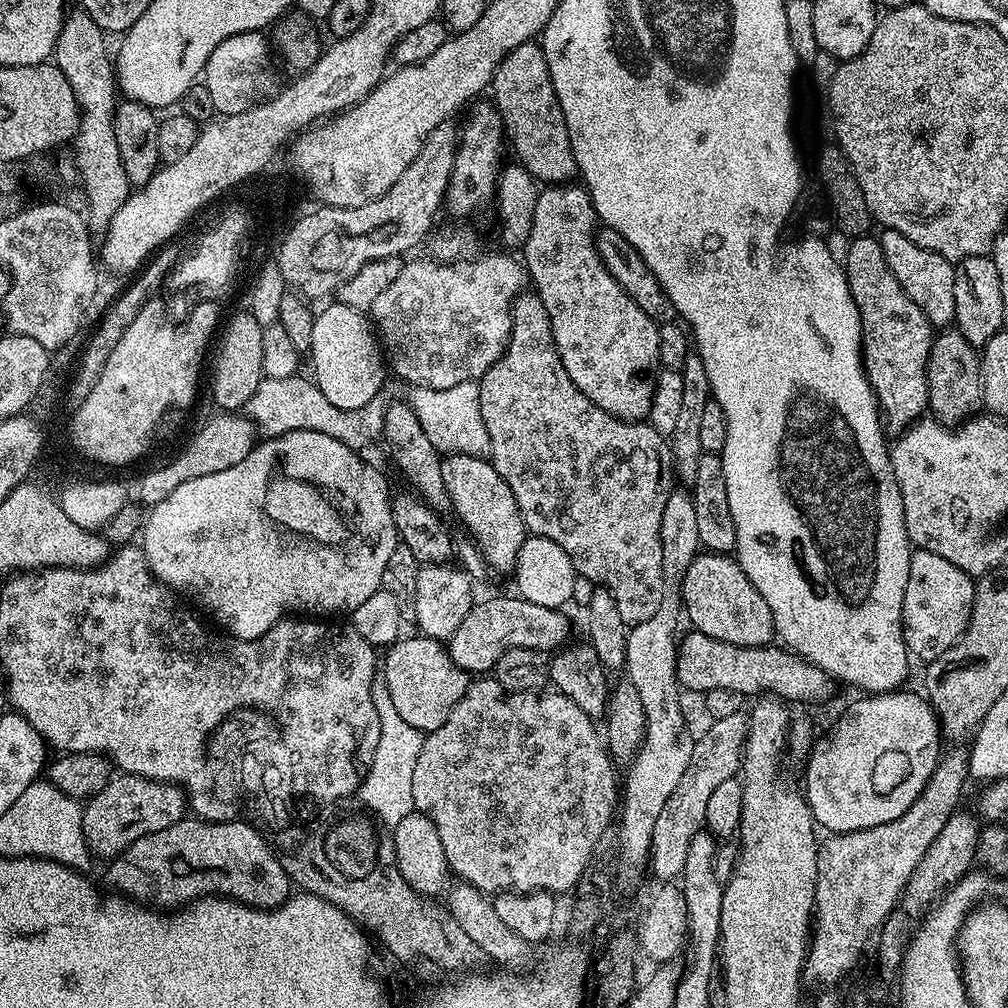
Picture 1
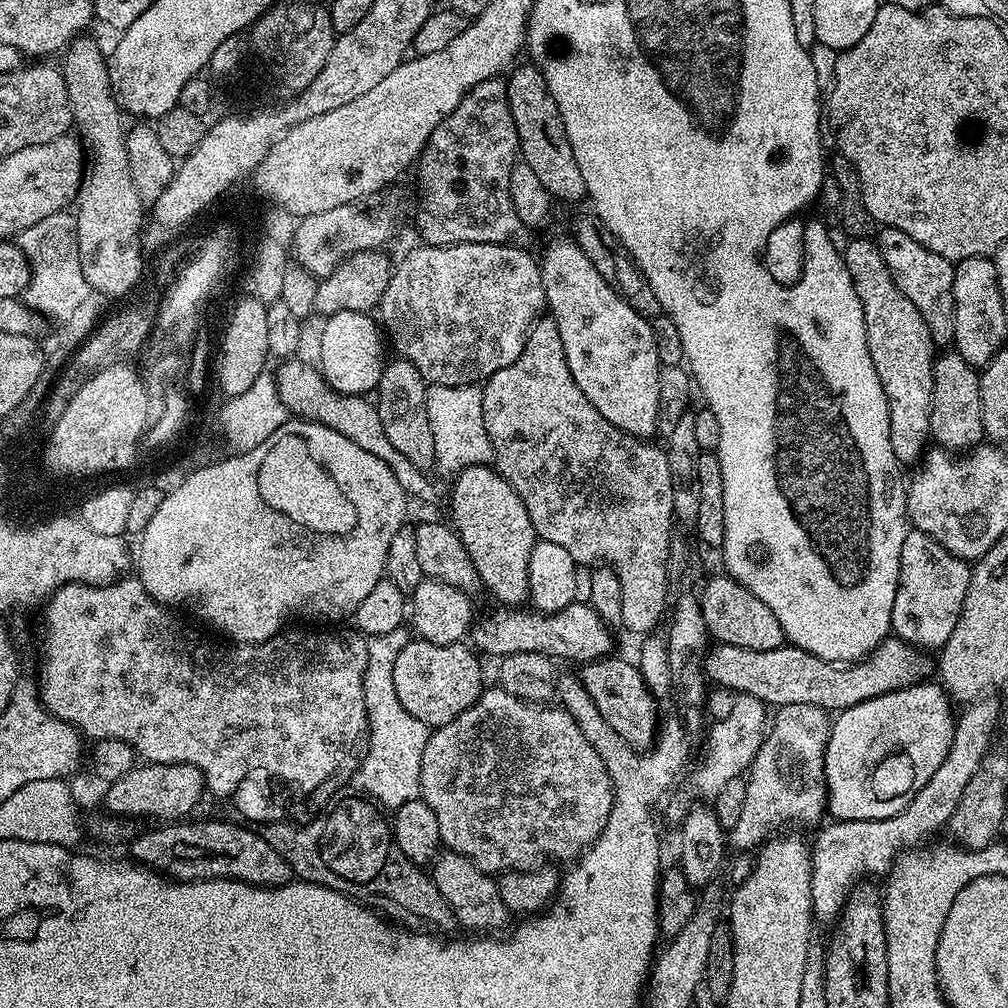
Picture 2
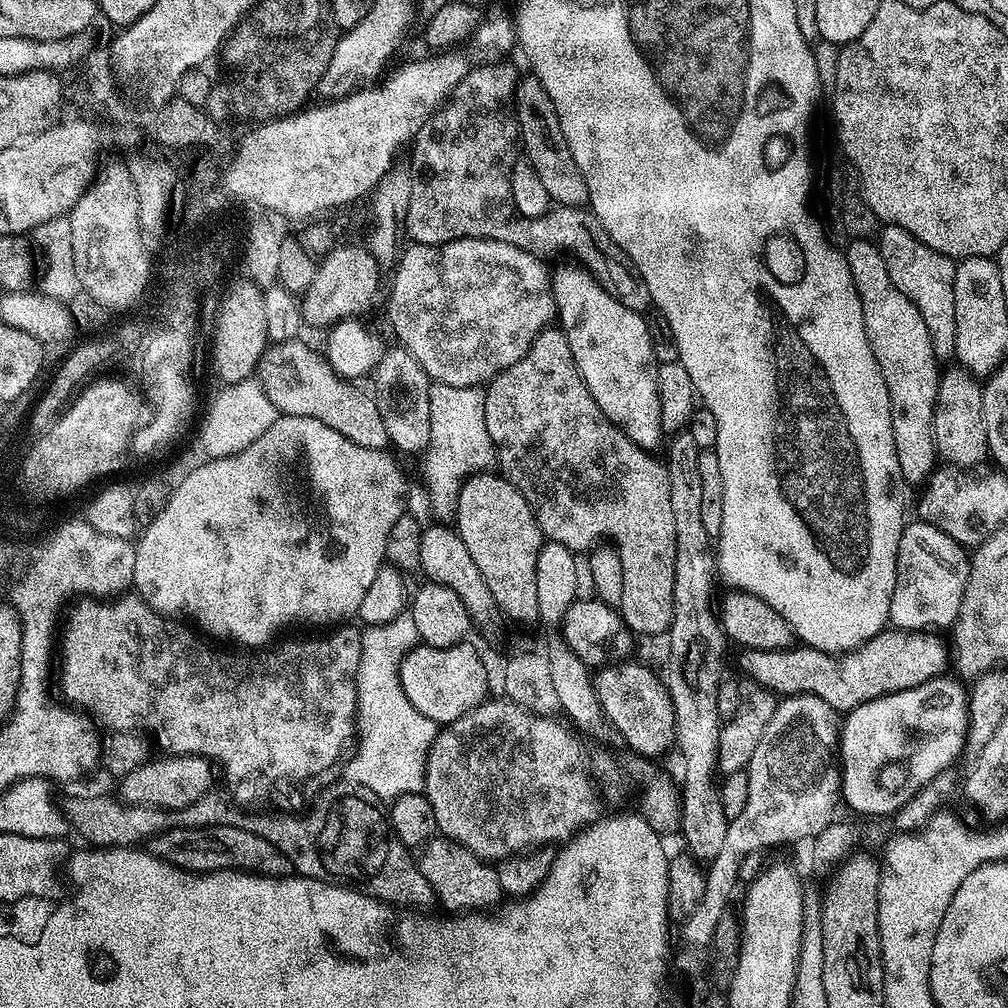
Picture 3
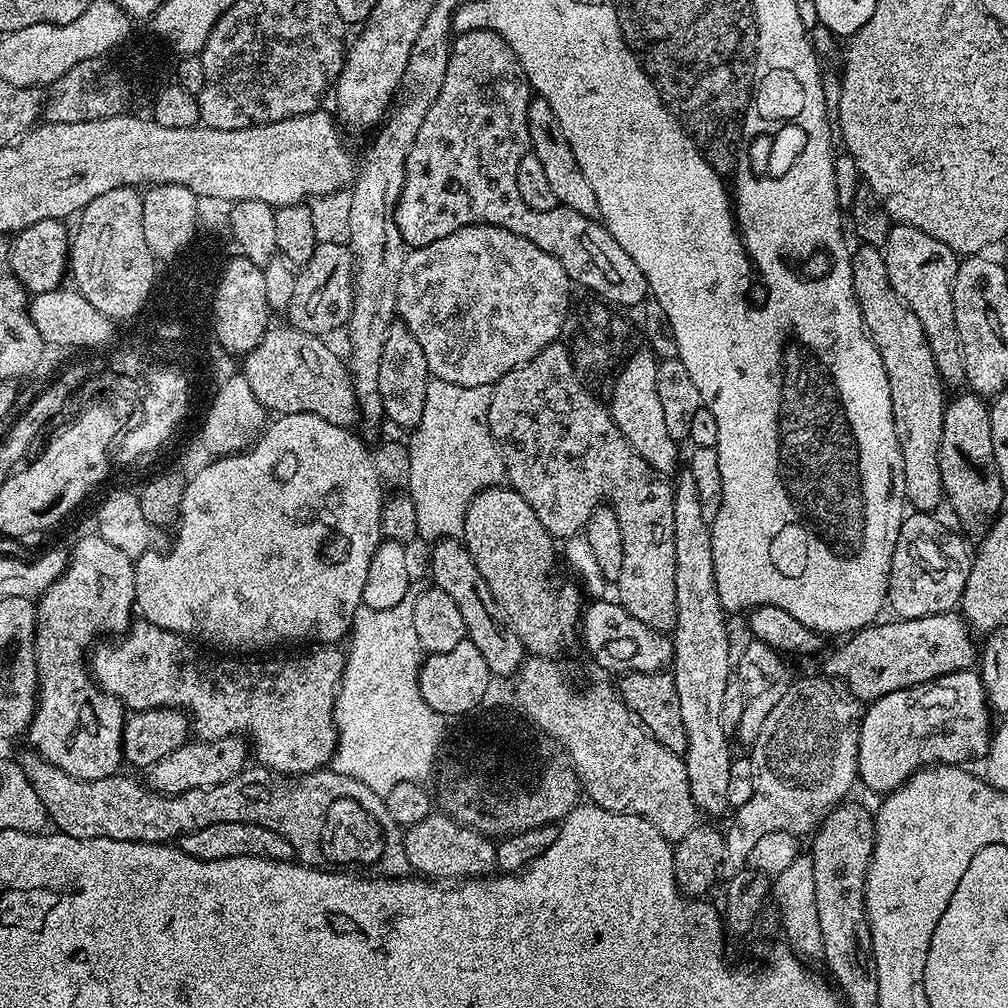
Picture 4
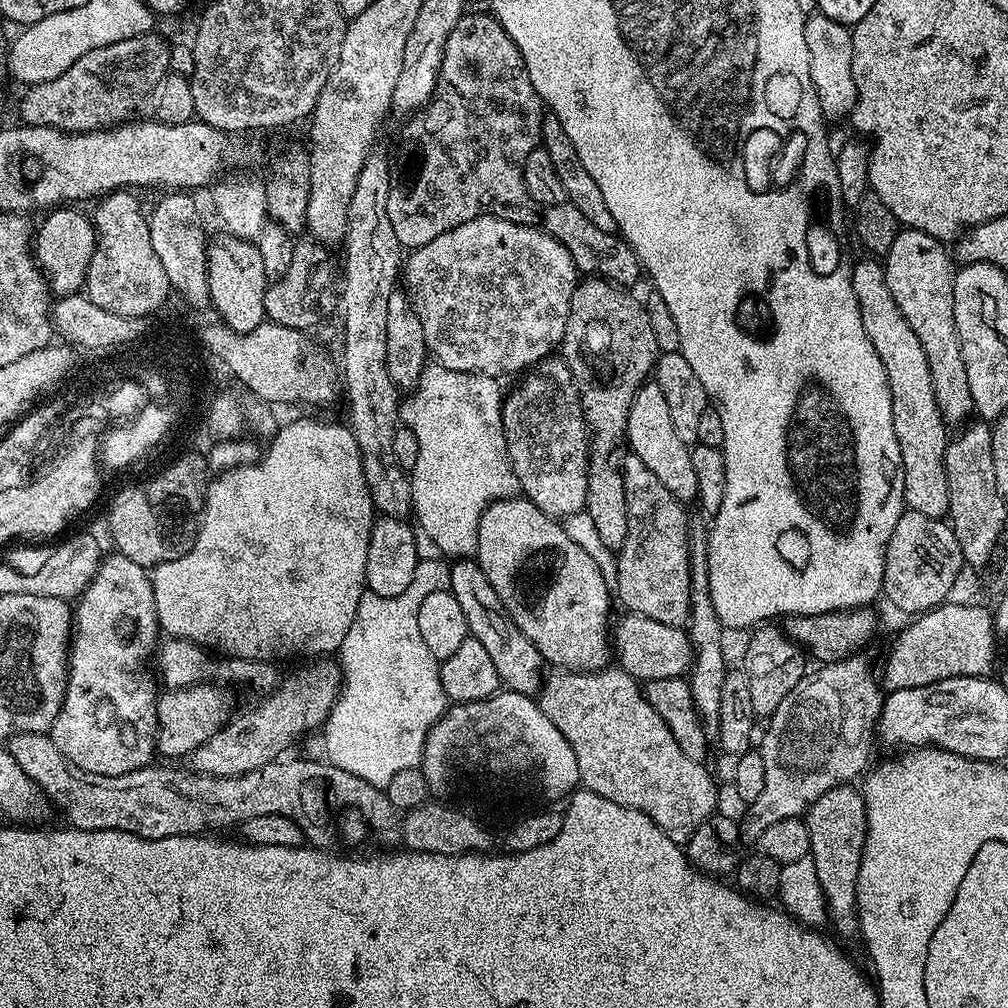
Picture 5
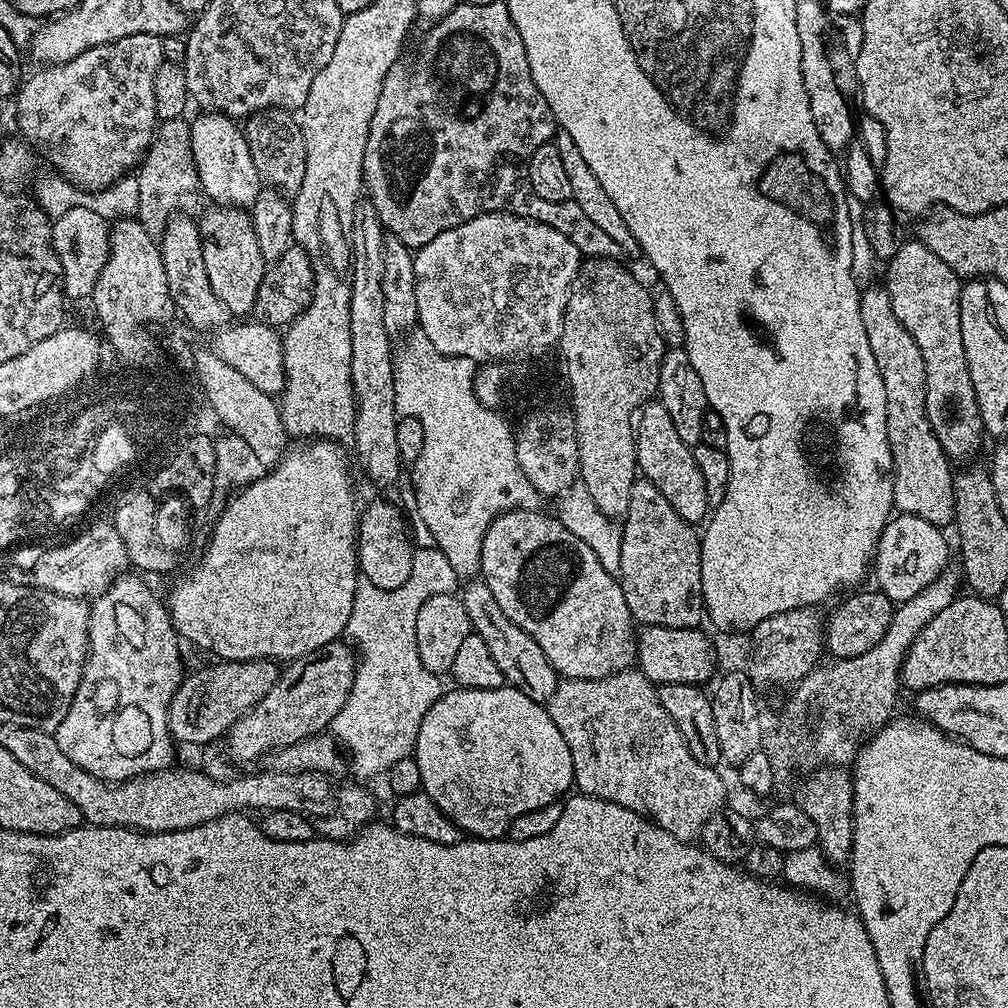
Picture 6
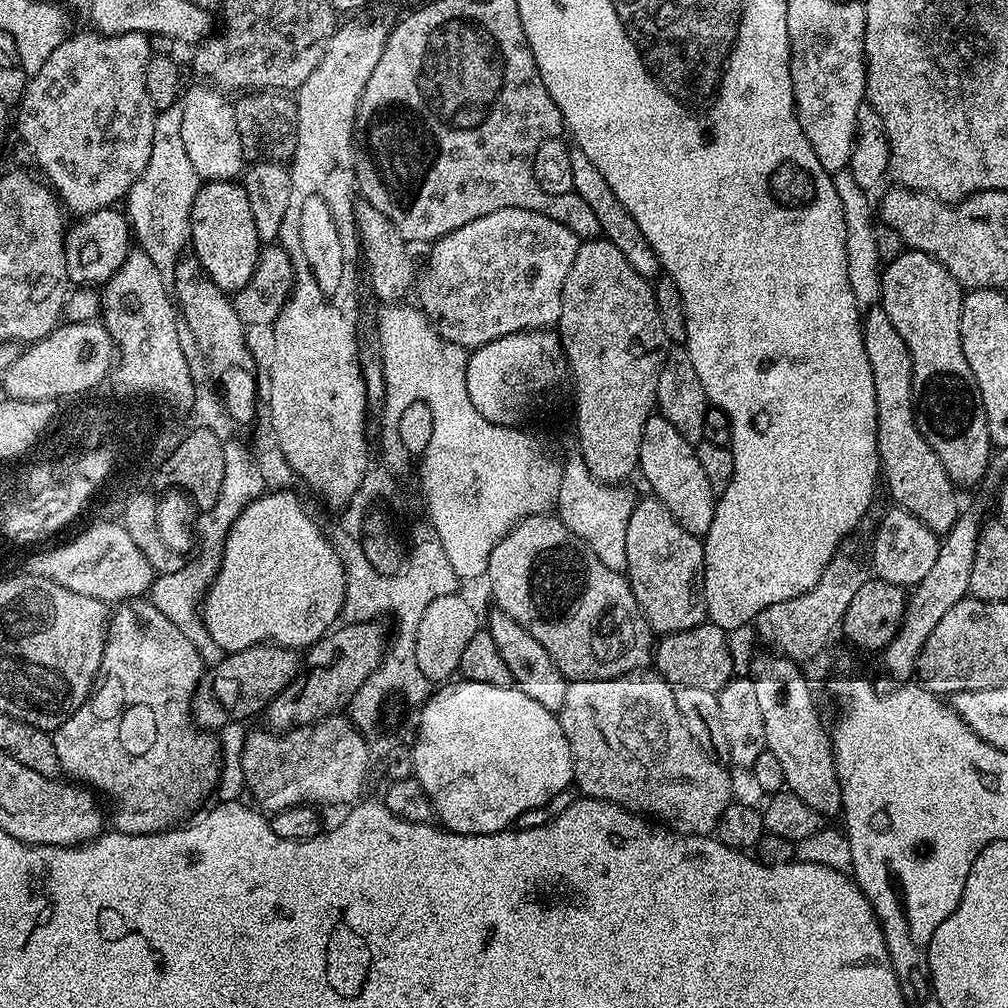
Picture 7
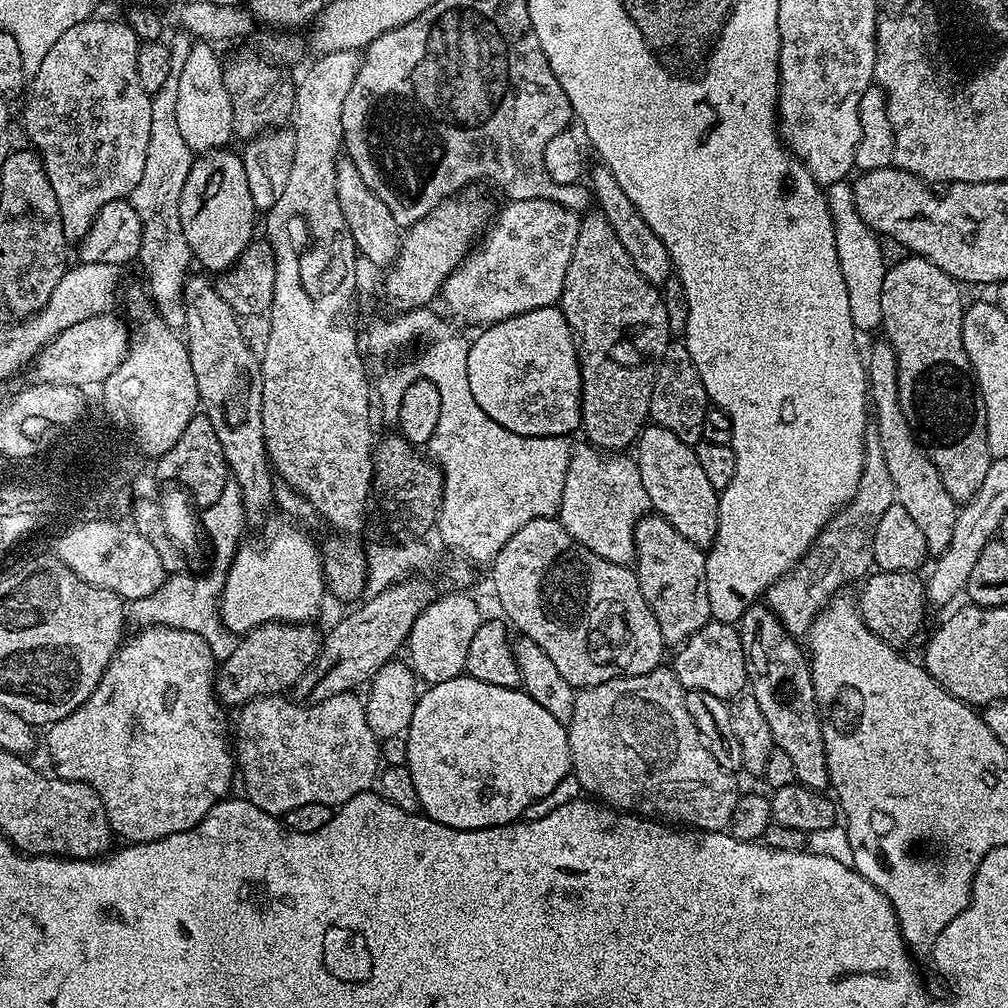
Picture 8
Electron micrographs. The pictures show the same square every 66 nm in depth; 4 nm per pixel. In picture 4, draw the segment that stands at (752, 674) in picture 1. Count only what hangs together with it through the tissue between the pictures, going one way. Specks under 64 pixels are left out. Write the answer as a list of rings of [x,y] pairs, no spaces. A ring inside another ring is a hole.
[[[955,611],[923,616],[917,620],[896,618],[893,621],[893,624],[877,623],[860,629],[851,638],[845,639],[845,644],[828,660],[829,670],[834,675],[841,676],[845,686],[863,702],[877,700],[879,696],[885,696],[894,690],[926,684],[930,680],[937,680],[939,676],[948,676],[951,672],[963,672],[977,663],[978,646],[972,642],[974,638],[967,623]]]

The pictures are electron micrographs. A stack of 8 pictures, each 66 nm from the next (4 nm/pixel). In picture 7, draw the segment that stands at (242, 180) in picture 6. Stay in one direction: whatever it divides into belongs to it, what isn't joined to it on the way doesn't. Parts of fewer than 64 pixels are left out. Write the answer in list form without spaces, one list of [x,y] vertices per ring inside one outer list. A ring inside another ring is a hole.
[[[196,82],[182,96],[182,141],[187,157],[200,178],[236,180],[245,171],[246,153],[238,134],[238,122],[233,101],[225,93],[204,82]],[[229,100],[229,101],[228,101]],[[241,171],[241,172],[240,172]],[[240,172],[240,173],[239,173]]]

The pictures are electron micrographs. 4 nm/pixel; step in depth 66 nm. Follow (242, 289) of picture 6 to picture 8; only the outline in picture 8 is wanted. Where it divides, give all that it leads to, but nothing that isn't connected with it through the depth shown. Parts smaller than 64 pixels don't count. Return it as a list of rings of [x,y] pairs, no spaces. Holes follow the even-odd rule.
[[[221,146],[193,159],[179,205],[182,231],[195,263],[209,268],[204,270],[212,274],[227,273],[231,269],[228,267],[241,259],[254,240],[252,231],[258,228],[258,210],[250,194],[250,182],[246,182],[243,159],[228,150]]]

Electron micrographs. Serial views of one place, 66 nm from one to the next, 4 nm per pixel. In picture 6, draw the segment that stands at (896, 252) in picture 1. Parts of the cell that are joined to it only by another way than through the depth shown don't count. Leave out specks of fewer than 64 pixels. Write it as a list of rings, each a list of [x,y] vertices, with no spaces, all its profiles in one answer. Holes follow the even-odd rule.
[[[918,238],[905,239],[902,250],[898,250],[898,254],[894,254],[894,258],[887,261],[886,268],[888,268],[886,287],[890,294],[890,306],[894,306],[894,315],[898,317],[898,322],[902,322],[902,326],[906,326],[906,330],[910,330],[910,338],[914,338],[914,342],[918,342],[918,350],[922,350],[922,362],[925,366],[926,416],[930,422],[930,426],[934,430],[934,438],[938,438],[938,442],[942,446],[944,453],[948,456],[949,461],[968,460],[979,450],[980,443],[986,440],[986,433],[982,426],[982,414],[978,410],[978,398],[974,394],[974,382],[970,382],[970,370],[966,362],[966,350],[962,346],[962,318],[960,317],[961,277],[956,276],[954,270],[950,270],[950,266],[946,266],[946,262],[942,262],[942,258],[938,258],[938,254],[934,254],[934,250],[930,250]]]

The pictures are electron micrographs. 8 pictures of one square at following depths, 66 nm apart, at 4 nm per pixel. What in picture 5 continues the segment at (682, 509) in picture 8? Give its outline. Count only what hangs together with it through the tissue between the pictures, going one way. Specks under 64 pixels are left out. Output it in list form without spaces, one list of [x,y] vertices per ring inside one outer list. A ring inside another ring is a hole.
[[[645,382],[636,392],[628,411],[628,431],[626,444],[629,444],[631,455],[636,456],[658,477],[658,482],[674,494],[681,502],[696,500],[698,478],[694,478],[694,462],[689,445],[674,434],[674,422],[670,422],[670,409],[666,407],[666,398],[662,398],[662,390],[654,382]]]

